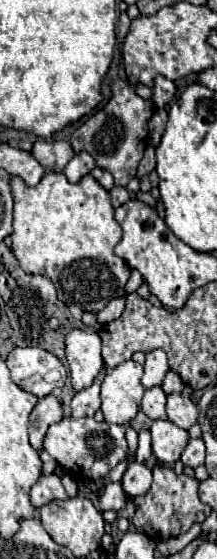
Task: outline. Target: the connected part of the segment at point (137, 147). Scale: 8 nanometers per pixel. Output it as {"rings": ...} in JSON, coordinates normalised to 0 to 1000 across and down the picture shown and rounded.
{"rings":[[[530,141],[512,148],[512,166],[521,170],[502,184],[336,234],[327,259],[346,274],[401,270],[410,277],[429,277],[447,299],[502,306],[530,317],[530,331],[585,335],[585,327],[631,309],[641,288],[659,284],[659,270],[677,263],[677,216],[696,213],[714,188],[677,177],[650,177],[622,159],[567,141]]]}

